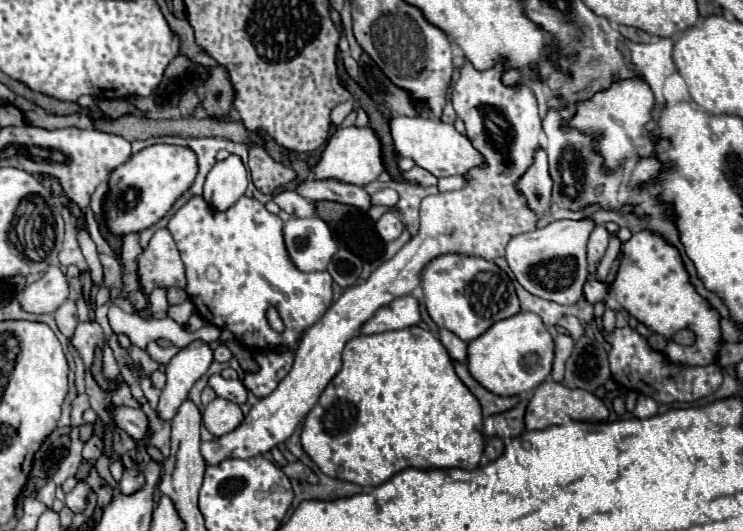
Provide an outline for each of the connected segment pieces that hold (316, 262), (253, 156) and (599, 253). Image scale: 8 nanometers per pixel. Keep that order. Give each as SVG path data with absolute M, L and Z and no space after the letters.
M293 217L283 231L289 257L301 271L323 271L337 251L331 229L319 217Z
M247 145L249 149L249 173L253 179L253 185L267 195L273 195L275 189L287 185L295 179L295 171L285 167L283 163L275 161L269 153L253 153L253 145Z
M603 225L595 227L591 237L589 237L589 243L587 243L587 263L589 263L589 277L595 275L597 271L597 265L599 261L603 259L605 255L605 249L607 249L607 243L609 243L609 233Z

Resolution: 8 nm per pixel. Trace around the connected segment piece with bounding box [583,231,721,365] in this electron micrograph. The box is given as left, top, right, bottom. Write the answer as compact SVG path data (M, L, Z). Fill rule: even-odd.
M639 231L635 233L623 247L623 261L617 273L617 279L611 285L611 291L607 293L605 283L599 283L597 279L589 279L585 283L585 299L589 303L603 301L609 309L627 309L633 317L637 317L645 327L651 331L667 337L667 349L665 355L673 363L683 365L709 365L715 361L717 349L721 345L721 329L719 329L719 313L709 307L709 303L693 289L689 283L689 275L683 267L681 255L675 247L667 245L663 237ZM689 329L695 333L693 345L679 345L671 341L671 337L681 331Z

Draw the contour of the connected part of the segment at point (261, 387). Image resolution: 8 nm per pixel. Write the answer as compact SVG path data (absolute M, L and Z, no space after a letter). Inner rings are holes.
M265 351L265 353L257 353L255 361L259 365L259 371L245 375L243 383L249 391L253 391L261 399L261 397L267 397L279 385L279 381L289 373L293 365L293 353Z

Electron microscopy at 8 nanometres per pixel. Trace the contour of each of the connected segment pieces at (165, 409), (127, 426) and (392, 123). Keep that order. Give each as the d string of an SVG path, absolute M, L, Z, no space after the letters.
M193 341L167 363L167 385L161 393L157 411L163 419L173 419L179 405L187 399L189 389L201 379L213 363L213 349L205 341Z
M113 407L111 409L113 421L121 431L125 431L129 437L133 437L137 443L141 443L149 429L149 419L141 409L131 407Z
M395 115L389 119L389 129L391 129L391 137L393 137L395 155L413 159L419 167L423 167L425 171L429 171L437 178L463 175L471 167L483 163L483 157L471 145L471 141L465 135L459 135L455 131L455 127L449 123L429 119L425 115L415 115L415 117Z

